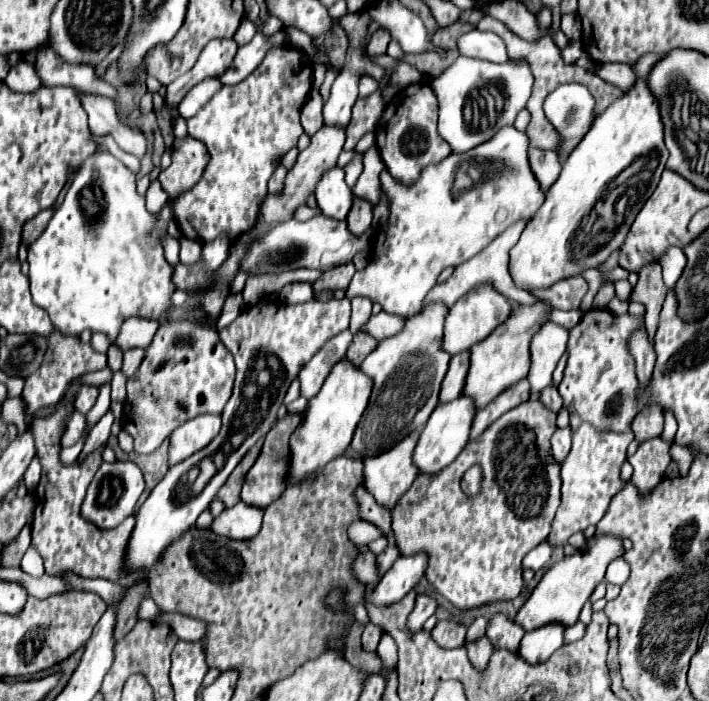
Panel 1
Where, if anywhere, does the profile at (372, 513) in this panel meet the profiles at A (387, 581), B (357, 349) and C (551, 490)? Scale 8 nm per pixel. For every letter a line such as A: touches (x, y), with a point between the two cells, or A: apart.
A: apart
B: apart
C: touches (390, 520)

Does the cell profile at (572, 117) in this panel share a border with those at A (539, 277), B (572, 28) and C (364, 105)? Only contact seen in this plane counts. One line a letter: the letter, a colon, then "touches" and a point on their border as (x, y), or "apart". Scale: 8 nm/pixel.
A: touches (582, 140)
B: apart
C: apart

